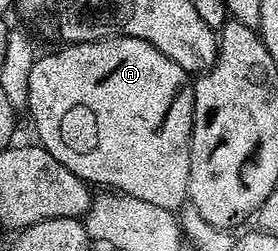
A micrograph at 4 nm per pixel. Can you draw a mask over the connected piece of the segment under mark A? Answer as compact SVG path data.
M103 37L101 41L87 41L86 43L65 44L64 49L56 49L45 57L37 56L30 70L29 99L26 113L32 116L32 125L36 128L39 144L43 145L66 171L74 171L89 186L104 185L105 190L115 191L117 194L132 196L143 202L154 203L157 207L179 211L188 201L188 184L190 183L190 147L192 146L192 116L194 115L194 99L192 98L193 82L189 74L184 72L174 59L162 55L158 47L146 43L142 39L133 37Z

